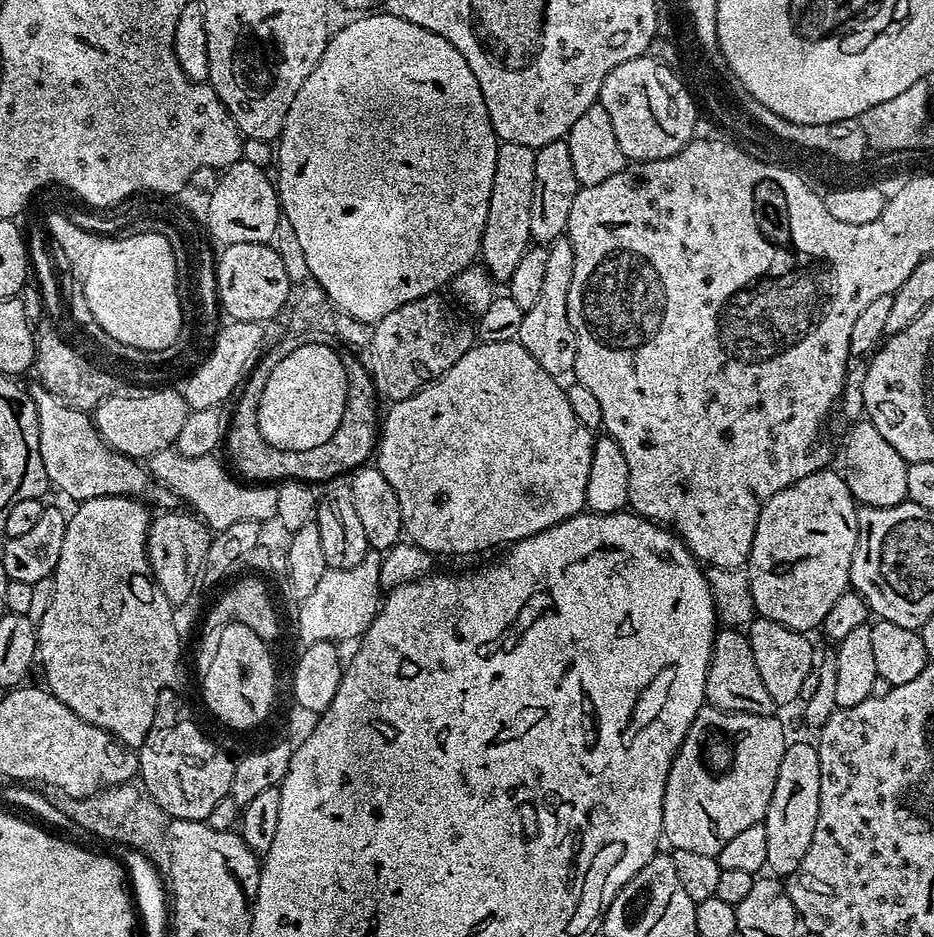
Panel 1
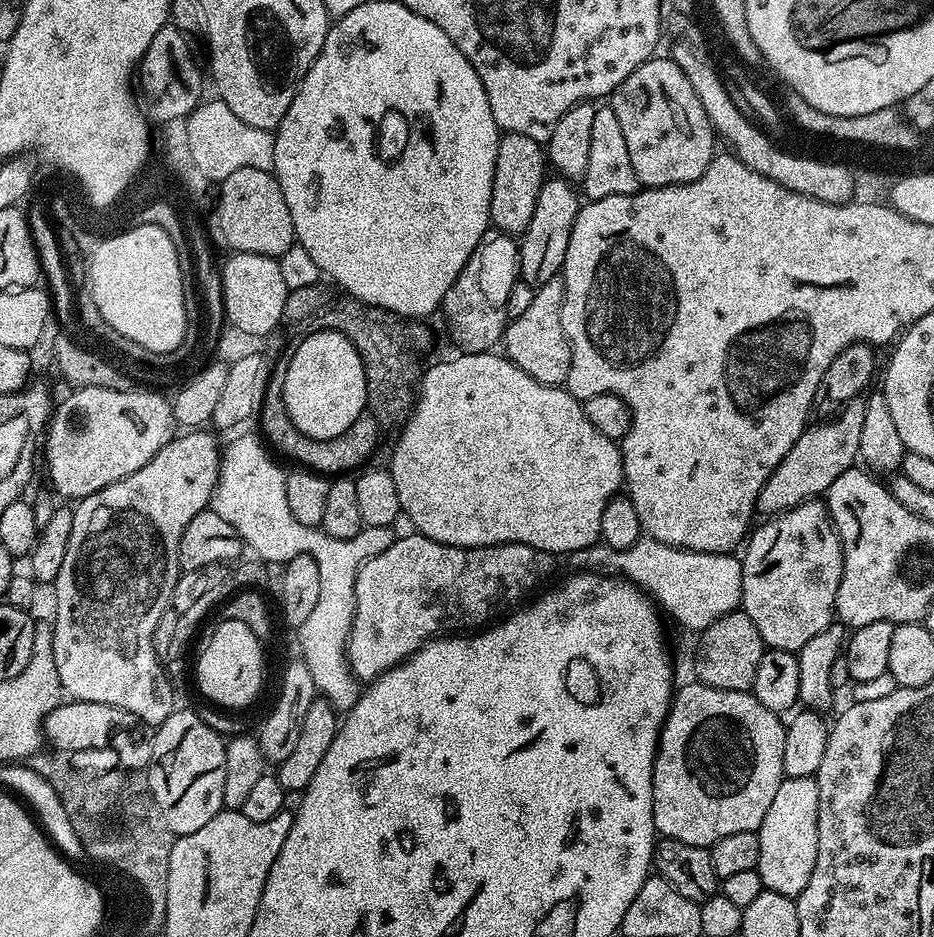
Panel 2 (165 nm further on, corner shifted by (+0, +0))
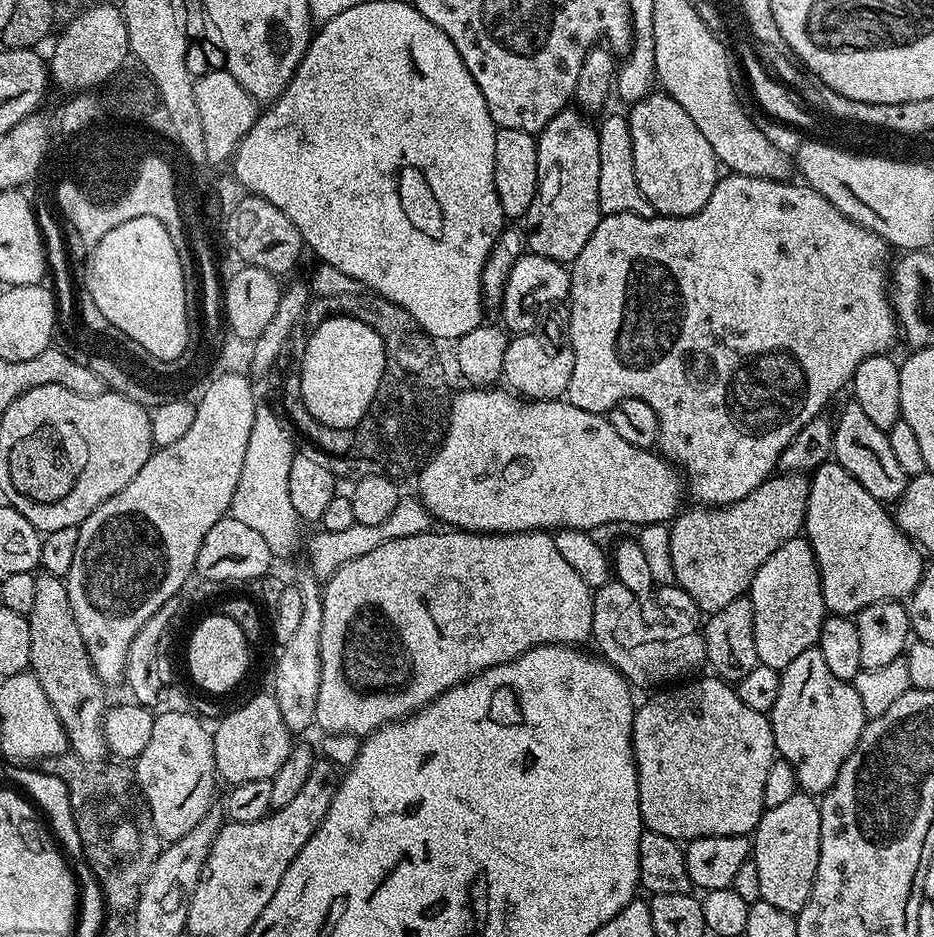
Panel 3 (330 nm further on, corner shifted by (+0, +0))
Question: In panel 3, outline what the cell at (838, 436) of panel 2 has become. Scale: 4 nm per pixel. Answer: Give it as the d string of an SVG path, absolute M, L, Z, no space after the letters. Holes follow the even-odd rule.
M773 474L762 482L746 498L723 506L692 506L689 512L681 511L671 521L670 562L675 583L696 603L701 613L711 614L730 606L738 597L751 589L758 566L778 550L787 540L795 540L801 535L808 505L810 480L804 474Z

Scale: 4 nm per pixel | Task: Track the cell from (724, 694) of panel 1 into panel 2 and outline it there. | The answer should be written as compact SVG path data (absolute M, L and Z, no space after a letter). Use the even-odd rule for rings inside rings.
M737 610L718 618L708 629L699 633L696 644L696 676L702 684L709 684L722 690L738 690L747 692L754 682L754 674L758 674L758 662L762 662L762 654L766 645L762 634L758 634L758 626L750 622L750 618L742 610Z

